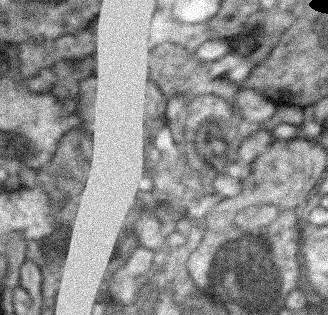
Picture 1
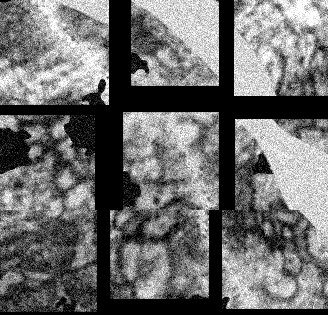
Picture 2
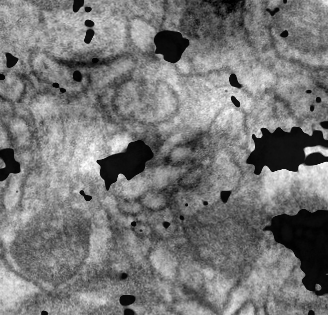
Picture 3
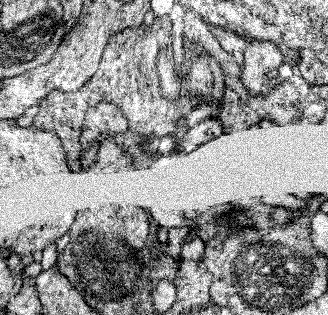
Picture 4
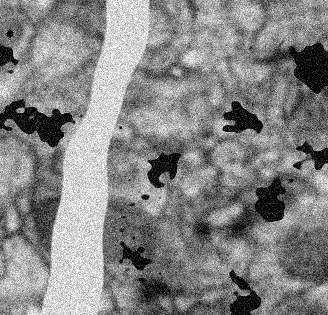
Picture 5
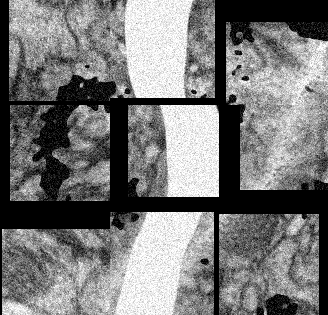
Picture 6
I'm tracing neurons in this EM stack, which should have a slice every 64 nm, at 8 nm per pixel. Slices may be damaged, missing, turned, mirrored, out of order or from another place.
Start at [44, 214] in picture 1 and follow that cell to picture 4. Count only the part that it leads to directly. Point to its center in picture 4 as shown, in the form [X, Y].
[64, 311]

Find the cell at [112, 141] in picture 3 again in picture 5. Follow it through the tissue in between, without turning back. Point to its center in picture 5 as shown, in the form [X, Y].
[227, 154]

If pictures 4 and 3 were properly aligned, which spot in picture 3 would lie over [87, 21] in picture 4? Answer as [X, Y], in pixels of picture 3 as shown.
[247, 42]

